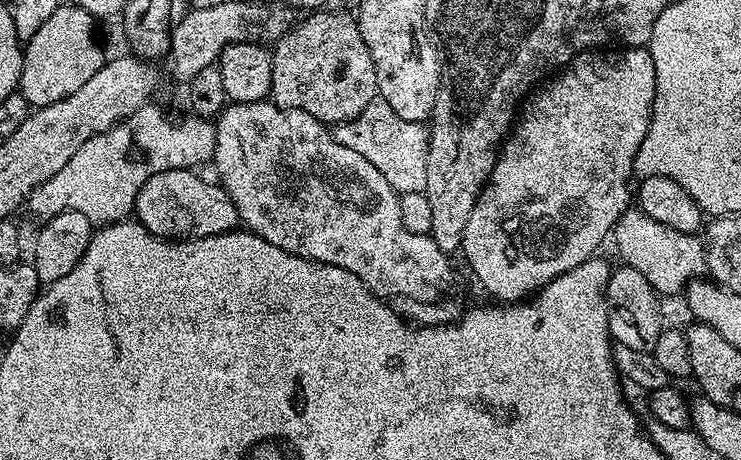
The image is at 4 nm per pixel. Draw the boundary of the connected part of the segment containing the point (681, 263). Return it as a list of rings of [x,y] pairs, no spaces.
[[[630,206],[620,216],[614,229],[616,248],[627,267],[638,270],[646,282],[661,297],[676,296],[685,291],[693,280],[705,275],[708,263],[704,257],[704,241],[699,235],[682,230],[670,230],[662,222],[654,222],[639,207]]]

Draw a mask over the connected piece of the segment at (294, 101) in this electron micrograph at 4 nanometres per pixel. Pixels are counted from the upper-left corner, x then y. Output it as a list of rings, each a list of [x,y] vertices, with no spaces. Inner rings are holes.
[[[316,10],[304,21],[293,23],[288,33],[275,41],[272,53],[272,95],[273,104],[279,108],[302,110],[324,124],[335,126],[358,118],[372,100],[377,99],[376,71],[374,58],[370,58],[370,50],[366,50],[366,42],[362,42],[360,27],[355,19],[344,12],[324,12]]]

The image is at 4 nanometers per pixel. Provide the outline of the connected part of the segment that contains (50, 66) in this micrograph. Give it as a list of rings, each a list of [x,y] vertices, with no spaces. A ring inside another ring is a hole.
[[[64,2],[54,10],[54,14],[50,14],[50,18],[46,18],[38,34],[26,41],[18,91],[33,109],[62,102],[62,98],[74,94],[74,90],[98,74],[100,67],[106,63],[106,55],[96,41],[96,24],[97,21],[86,10]]]

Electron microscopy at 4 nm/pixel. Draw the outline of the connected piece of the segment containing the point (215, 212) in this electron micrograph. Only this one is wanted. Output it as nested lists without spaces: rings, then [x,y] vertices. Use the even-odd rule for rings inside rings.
[[[175,168],[146,178],[142,190],[136,195],[134,216],[151,236],[195,238],[237,231],[240,215],[230,194],[220,183],[212,181],[211,184],[198,173],[190,168]]]

